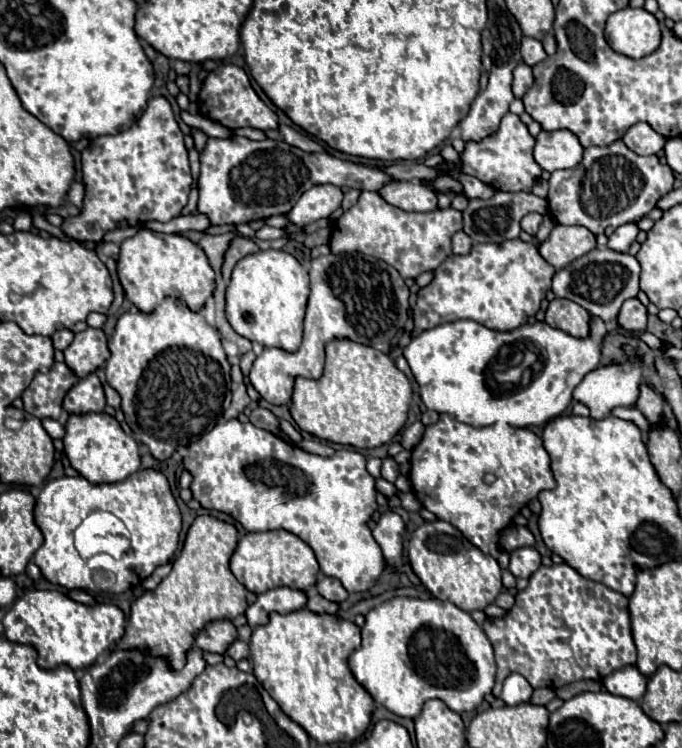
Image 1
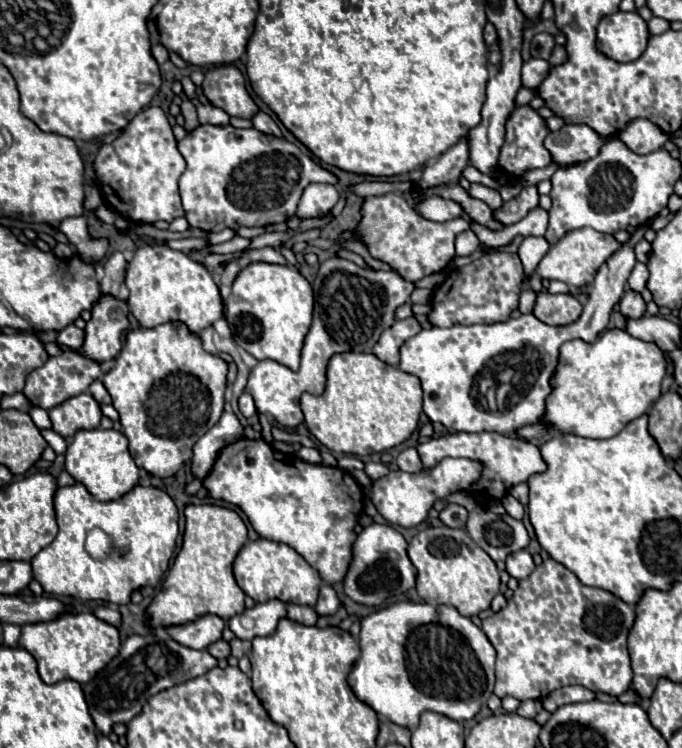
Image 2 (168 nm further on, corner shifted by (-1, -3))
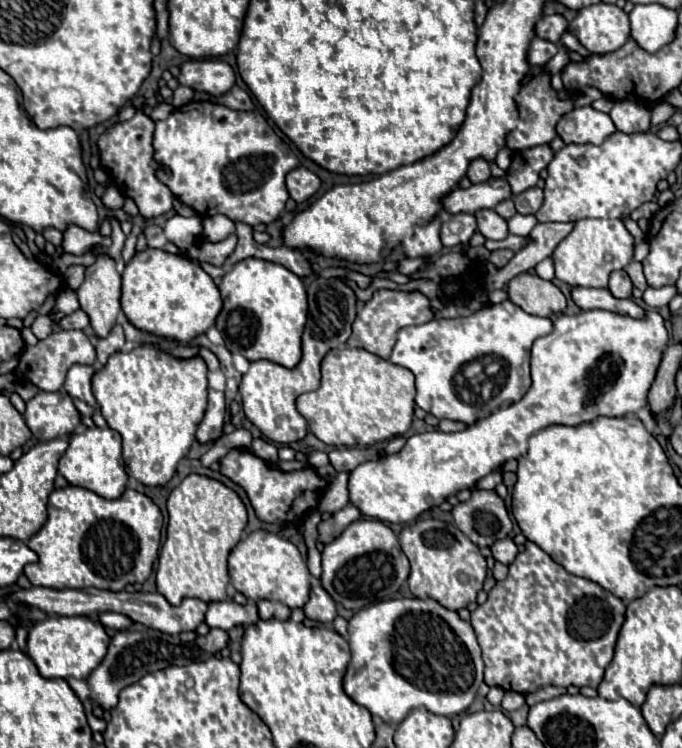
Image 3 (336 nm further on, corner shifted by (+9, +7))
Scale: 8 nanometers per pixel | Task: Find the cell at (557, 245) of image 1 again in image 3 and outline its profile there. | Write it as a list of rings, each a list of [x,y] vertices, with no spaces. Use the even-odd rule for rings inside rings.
[[[578,220],[570,236],[566,236],[554,250],[556,278],[570,286],[606,288],[608,276],[614,270],[626,268],[634,258],[634,238],[626,230],[624,222],[614,220]]]

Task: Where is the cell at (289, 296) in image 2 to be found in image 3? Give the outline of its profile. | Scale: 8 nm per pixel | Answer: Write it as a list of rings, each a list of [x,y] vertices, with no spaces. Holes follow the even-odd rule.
[[[246,258],[224,274],[220,294],[224,308],[216,318],[216,328],[232,354],[240,354],[250,362],[270,360],[284,368],[294,368],[300,362],[308,298],[296,274],[274,262]]]

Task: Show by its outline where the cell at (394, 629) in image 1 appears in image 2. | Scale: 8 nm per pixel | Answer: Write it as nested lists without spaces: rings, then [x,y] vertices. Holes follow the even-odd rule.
[[[394,602],[362,620],[362,654],[348,674],[352,692],[398,726],[418,728],[420,714],[432,710],[456,722],[474,718],[494,690],[496,650],[486,634],[454,606]]]

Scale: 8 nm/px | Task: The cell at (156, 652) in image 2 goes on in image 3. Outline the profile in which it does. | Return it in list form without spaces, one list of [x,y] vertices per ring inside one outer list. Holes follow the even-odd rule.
[[[140,628],[140,630],[122,630],[118,632],[110,646],[104,660],[92,670],[88,682],[90,698],[96,700],[104,710],[110,710],[118,704],[118,694],[122,688],[138,682],[142,676],[162,670],[166,666],[188,666],[192,662],[202,662],[218,654],[222,648],[228,646],[228,632],[212,628],[206,636],[198,636],[194,642],[180,642],[176,636],[164,634],[154,628]]]

